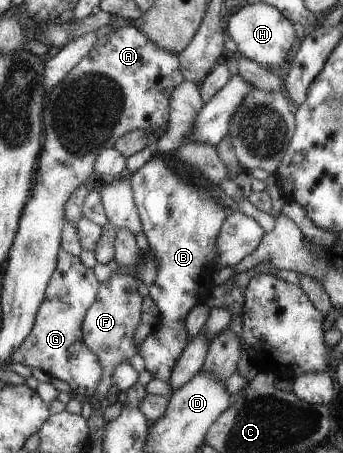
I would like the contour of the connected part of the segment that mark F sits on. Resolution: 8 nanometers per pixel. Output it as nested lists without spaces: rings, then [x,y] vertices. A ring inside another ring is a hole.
[[[112,271],[106,281],[99,282],[96,298],[84,313],[81,322],[84,344],[96,354],[101,366],[100,378],[92,396],[92,403],[95,405],[106,398],[114,368],[121,362],[129,362],[129,358],[138,353],[139,344],[135,345],[132,336],[140,320],[140,310],[142,310],[142,297],[136,289],[136,280],[130,273]]]

